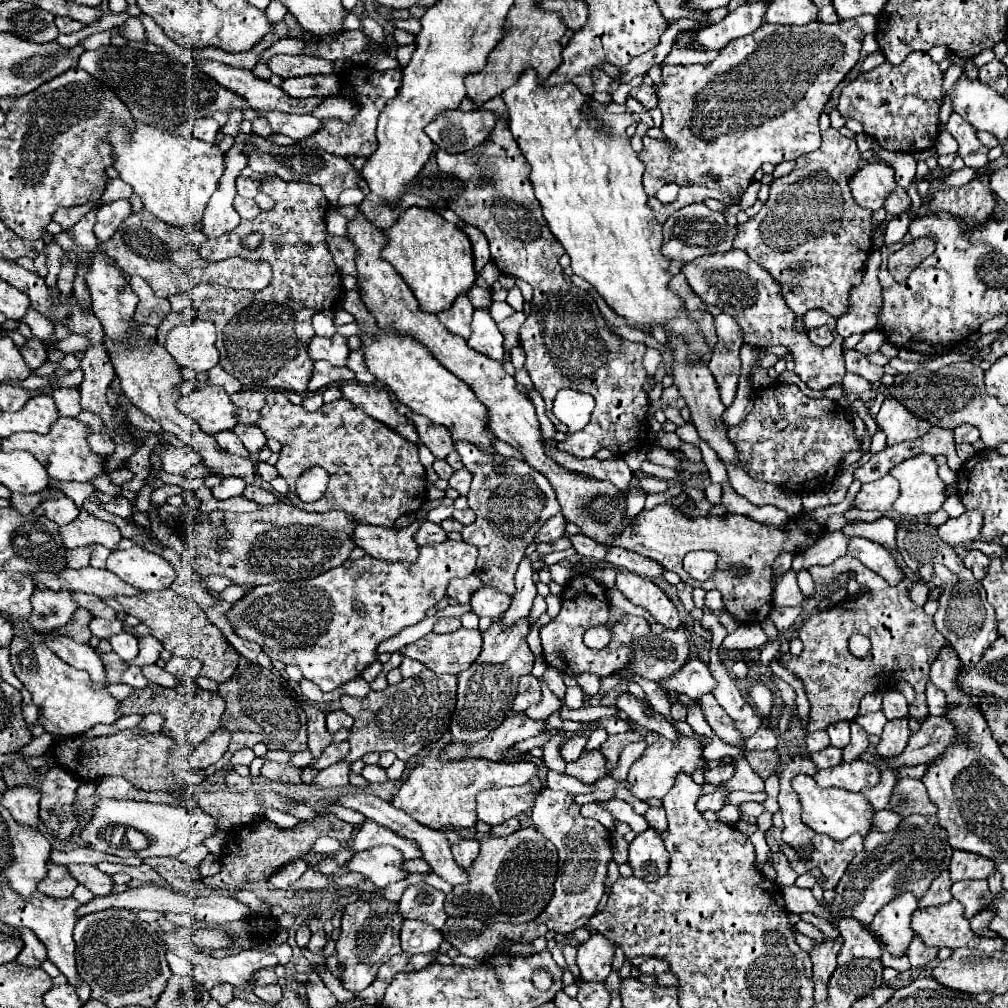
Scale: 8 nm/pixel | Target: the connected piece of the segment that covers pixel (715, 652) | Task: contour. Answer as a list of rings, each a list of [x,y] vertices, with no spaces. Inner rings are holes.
[[[705,611],[705,613],[703,613],[701,625],[711,625],[711,633],[713,633],[711,651],[709,651],[709,671],[711,671],[711,675],[715,677],[717,687],[715,687],[711,693],[715,695],[717,703],[719,703],[719,705],[729,713],[729,717],[735,721],[735,727],[745,735],[745,738],[749,738],[763,725],[763,721],[761,721],[759,709],[757,709],[757,707],[751,707],[751,705],[741,697],[741,693],[739,693],[735,681],[729,677],[729,671],[727,671],[727,667],[723,665],[723,661],[721,661],[721,657],[719,657],[723,639],[727,637],[727,629],[719,623],[719,619],[717,619],[711,611]]]

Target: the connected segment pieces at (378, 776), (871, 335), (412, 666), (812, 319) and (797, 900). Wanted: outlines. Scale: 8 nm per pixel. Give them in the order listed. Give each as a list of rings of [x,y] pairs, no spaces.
[[[365,765],[363,771],[361,771],[361,775],[363,775],[367,781],[371,781],[371,783],[383,783],[383,781],[387,781],[385,769],[381,769],[381,767],[377,767],[377,765]]]
[[[869,331],[863,335],[863,339],[855,345],[855,351],[859,351],[861,355],[869,355],[869,353],[875,353],[881,349],[881,345],[887,341],[887,337],[881,337],[877,335],[877,331]]]
[[[403,659],[399,669],[401,669],[401,677],[409,679],[409,677],[415,677],[415,675],[419,675],[423,671],[423,663],[417,663],[413,659]]]
[[[809,311],[807,315],[803,315],[803,325],[805,329],[807,327],[821,327],[821,325],[827,325],[827,327],[835,327],[837,319],[827,315],[827,311]]]
[[[791,885],[791,887],[783,887],[783,897],[785,897],[785,905],[787,905],[787,911],[791,913],[815,913],[817,917],[825,919],[825,921],[837,921],[831,913],[829,913],[829,907],[823,907],[821,903],[815,901],[815,897],[811,895],[809,889],[799,889],[797,885]]]

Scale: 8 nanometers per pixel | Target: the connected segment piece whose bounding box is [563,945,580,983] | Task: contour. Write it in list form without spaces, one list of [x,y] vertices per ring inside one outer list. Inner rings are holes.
[[[571,945],[563,947],[563,957],[565,957],[565,961],[567,961],[567,967],[569,967],[569,970],[573,974],[575,983],[578,983],[580,981],[580,972],[577,963],[575,963],[575,955],[577,955],[577,949],[575,949],[575,947],[571,947]]]

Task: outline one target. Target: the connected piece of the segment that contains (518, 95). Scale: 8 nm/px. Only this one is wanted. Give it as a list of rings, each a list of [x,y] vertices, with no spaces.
[[[531,69],[525,71],[519,81],[503,93],[503,99],[509,107],[511,133],[527,163],[531,165],[531,183],[535,187],[535,197],[541,205],[551,233],[571,257],[575,275],[591,283],[595,291],[605,299],[605,303],[617,315],[627,319],[629,327],[643,325],[653,331],[655,325],[661,325],[667,333],[673,333],[687,341],[693,361],[705,361],[705,355],[711,351],[711,347],[705,343],[699,325],[695,325],[695,319],[691,319],[689,311],[685,309],[683,299],[669,289],[671,259],[661,255],[661,223],[655,219],[653,211],[647,205],[647,195],[641,185],[645,167],[633,151],[625,133],[625,129],[635,121],[635,115],[607,113],[603,103],[591,103],[589,97],[585,97],[571,83],[545,89],[537,81],[537,73]]]

